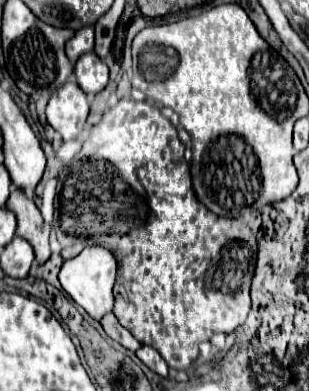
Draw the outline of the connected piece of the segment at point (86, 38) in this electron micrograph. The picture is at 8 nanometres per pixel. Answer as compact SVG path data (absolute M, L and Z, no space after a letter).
M93 25L79 29L65 45L65 51L67 51L67 57L71 63L75 63L83 53L87 53L91 49L93 49Z

